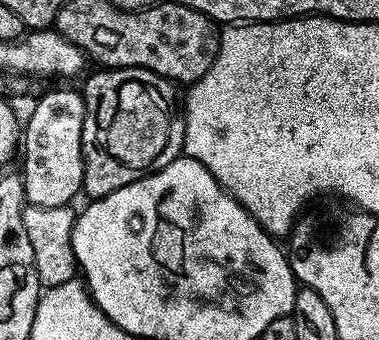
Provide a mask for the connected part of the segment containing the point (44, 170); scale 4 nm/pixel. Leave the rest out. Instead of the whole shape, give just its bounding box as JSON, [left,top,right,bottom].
[23,89,85,208]

